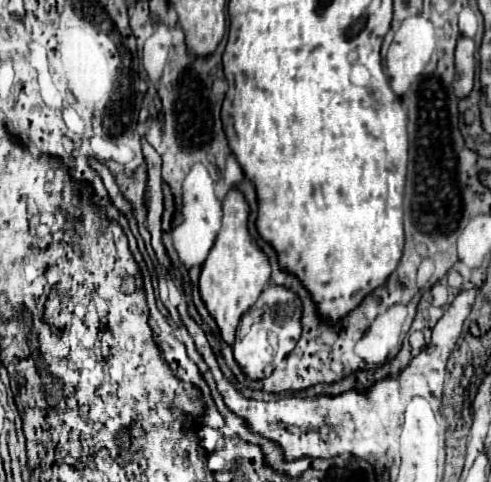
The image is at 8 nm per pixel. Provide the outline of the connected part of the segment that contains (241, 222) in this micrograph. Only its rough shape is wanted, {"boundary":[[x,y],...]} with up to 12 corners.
{"boundary":[[222,202],[200,298],[232,346],[270,266],[248,234],[248,202]]}

